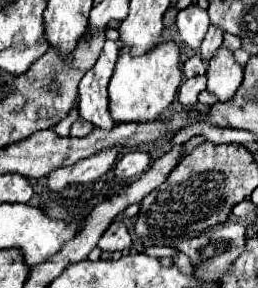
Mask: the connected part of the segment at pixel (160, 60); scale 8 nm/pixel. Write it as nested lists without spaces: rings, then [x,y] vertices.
[[[163,41],[143,57],[131,57],[127,49],[121,51],[115,73],[109,83],[109,113],[115,123],[147,123],[159,119],[165,109],[175,101],[179,85],[183,81],[179,45],[175,41]]]

